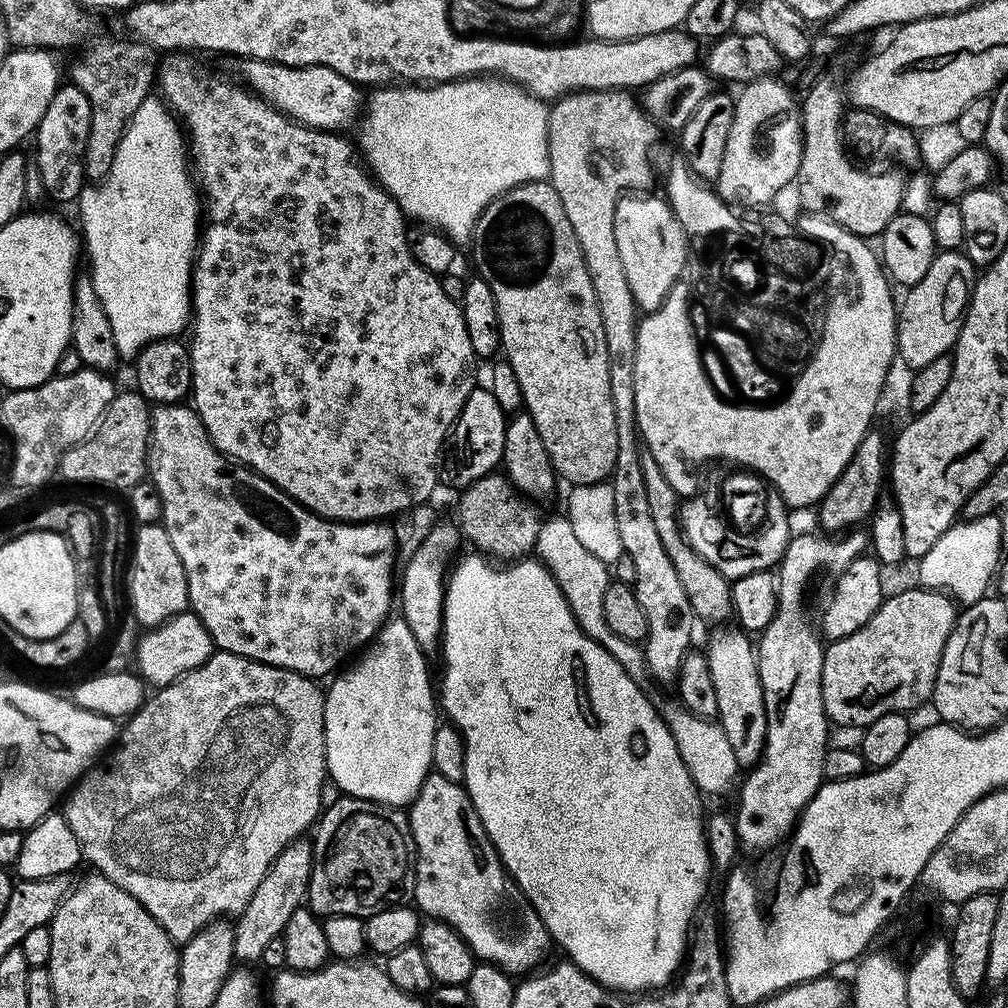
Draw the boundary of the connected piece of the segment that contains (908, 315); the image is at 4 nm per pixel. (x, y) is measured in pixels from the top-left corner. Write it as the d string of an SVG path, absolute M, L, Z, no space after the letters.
M962 250L937 251L930 270L922 282L911 285L898 304L896 318L896 350L906 365L913 370L934 362L934 358L949 355L955 349L964 314L968 311L968 300L972 297L972 285L978 279L978 268Z

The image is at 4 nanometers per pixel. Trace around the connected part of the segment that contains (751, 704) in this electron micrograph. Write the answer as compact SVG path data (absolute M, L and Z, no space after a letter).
M731 626L725 632L716 632L708 640L706 655L710 666L710 679L714 682L714 691L718 694L716 716L730 738L730 747L734 749L734 758L741 769L751 770L760 761L766 742L766 702L762 682L758 678L757 654L749 633L739 627Z

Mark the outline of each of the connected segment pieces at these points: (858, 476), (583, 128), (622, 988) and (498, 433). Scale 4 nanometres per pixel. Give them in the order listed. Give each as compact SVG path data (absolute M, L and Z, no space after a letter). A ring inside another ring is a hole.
M869 430L864 435L864 441L858 446L854 458L842 470L840 477L830 486L830 490L825 494L824 499L818 505L820 511L820 524L825 528L825 533L843 533L845 530L852 530L855 524L860 524L869 519L876 511L876 505L882 497L883 486L886 486L886 457L889 455L890 448L884 445L884 436L877 430ZM843 528L848 528L844 529Z
M581 90L559 97L548 110L547 179L554 186L562 202L562 210L566 210L566 218L570 218L570 226L574 226L574 234L582 246L584 261L594 282L594 294L598 298L602 326L606 330L606 350L610 362L610 398L614 402L614 418L618 426L618 458L614 462L614 470L610 477L610 485L614 492L615 525L618 526L624 552L634 562L637 574L634 583L636 597L646 614L648 637L642 641L642 647L648 676L671 685L680 674L682 658L693 647L692 627L698 623L698 617L690 606L690 598L686 598L686 590L674 570L674 562L670 562L670 554L666 554L666 546L662 546L662 538L654 527L654 518L650 515L650 505L646 498L646 482L642 479L640 461L642 444L638 439L634 402L638 309L634 294L630 294L630 282L626 282L626 270L622 266L622 258L618 254L618 242L614 238L614 210L625 194L647 193L651 189L648 187L655 180L657 183L658 172L654 167L652 147L655 146L656 139L662 135L662 132L644 113L641 101L637 97L635 100L632 96L635 95L628 90L594 90L593 92Z
M471 555L457 564L455 561L446 580L442 637L444 669L440 672L440 680L438 676L439 707L464 740L464 788L505 870L512 875L512 880L524 891L524 897L542 918L549 937L564 947L568 955L565 957L592 977L597 985L620 994L648 994L663 989L673 983L685 963L690 925L701 911L700 903L708 892L708 879L714 873L712 856L708 852L706 811L700 805L702 793L690 778L682 762L682 754L678 754L667 719L656 713L655 706L648 701L637 680L630 678L630 674L614 662L605 648L580 629L548 567L535 558L501 566L483 555Z
M487 386L473 387L444 442L438 465L439 483L443 487L445 484L448 488L463 490L478 482L478 478L497 471L504 459L507 425L508 416L502 406L498 406L498 398L494 398Z

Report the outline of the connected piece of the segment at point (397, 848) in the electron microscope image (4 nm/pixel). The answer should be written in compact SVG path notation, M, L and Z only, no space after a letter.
M347 794L341 795L338 802L334 806L324 808L318 817L318 823L315 825L314 839L312 840L312 877L308 883L308 895L306 897L307 907L311 908L317 916L327 918L329 916L359 916L367 918L381 912L389 905L396 906L401 903L400 900L404 896L404 887L409 887L410 877L414 872L414 845L412 842L412 827L408 824L408 812L401 810L399 807L390 804L377 804L374 800L360 800L356 796Z

